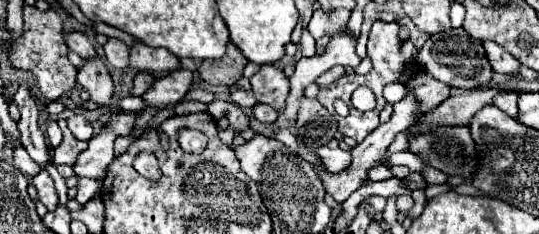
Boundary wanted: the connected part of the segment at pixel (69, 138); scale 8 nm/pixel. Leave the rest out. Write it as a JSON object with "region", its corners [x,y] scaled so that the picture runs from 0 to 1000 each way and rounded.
{"region":[[[109,517],[109,543],[117,551],[117,611],[98,645],[98,697],[102,705],[117,697],[117,705],[135,714],[143,662],[161,628],[161,611],[158,603],[143,603],[135,585],[135,568],[121,543],[121,517]]]}

